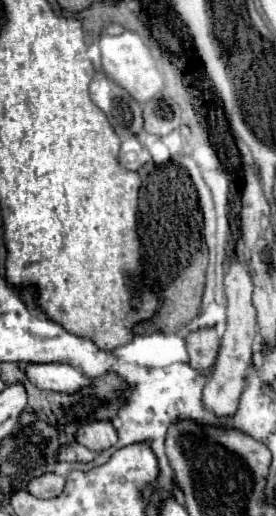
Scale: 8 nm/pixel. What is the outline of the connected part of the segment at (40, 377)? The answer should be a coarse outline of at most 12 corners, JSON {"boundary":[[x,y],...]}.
{"boundary":[[28,364],[42,390],[76,392],[90,384],[70,364]]}

